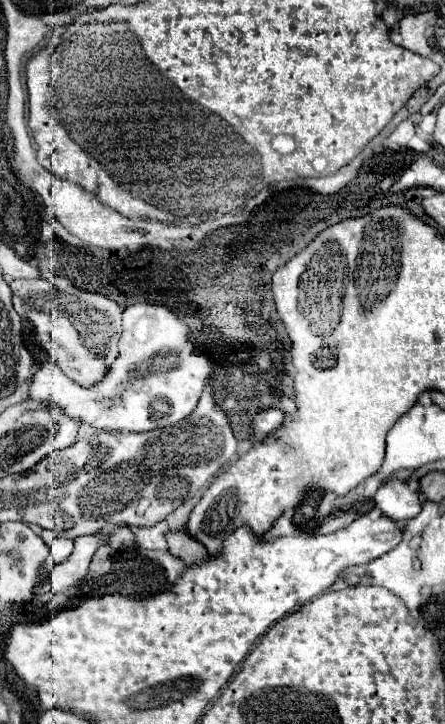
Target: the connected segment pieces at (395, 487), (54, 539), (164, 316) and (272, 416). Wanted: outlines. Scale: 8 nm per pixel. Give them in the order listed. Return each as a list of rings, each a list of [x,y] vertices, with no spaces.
[[[391,479],[385,485],[381,485],[373,499],[375,499],[375,507],[379,507],[381,513],[393,519],[395,523],[413,519],[421,511],[419,493],[411,491],[407,483],[399,479]]]
[[[43,531],[43,539],[45,543],[49,545],[51,549],[51,561],[53,563],[61,563],[63,559],[67,559],[73,551],[73,539],[67,539],[67,537],[57,537],[53,531]]]
[[[135,303],[123,311],[119,357],[99,385],[83,389],[57,363],[41,363],[33,377],[29,397],[49,399],[73,419],[87,421],[99,429],[143,433],[175,425],[191,415],[211,373],[211,361],[195,351],[189,341],[189,329],[167,307]]]
[[[267,409],[267,411],[257,413],[257,415],[251,419],[253,437],[255,437],[255,439],[263,439],[267,433],[271,433],[275,427],[279,427],[281,421],[283,421],[283,411]]]

